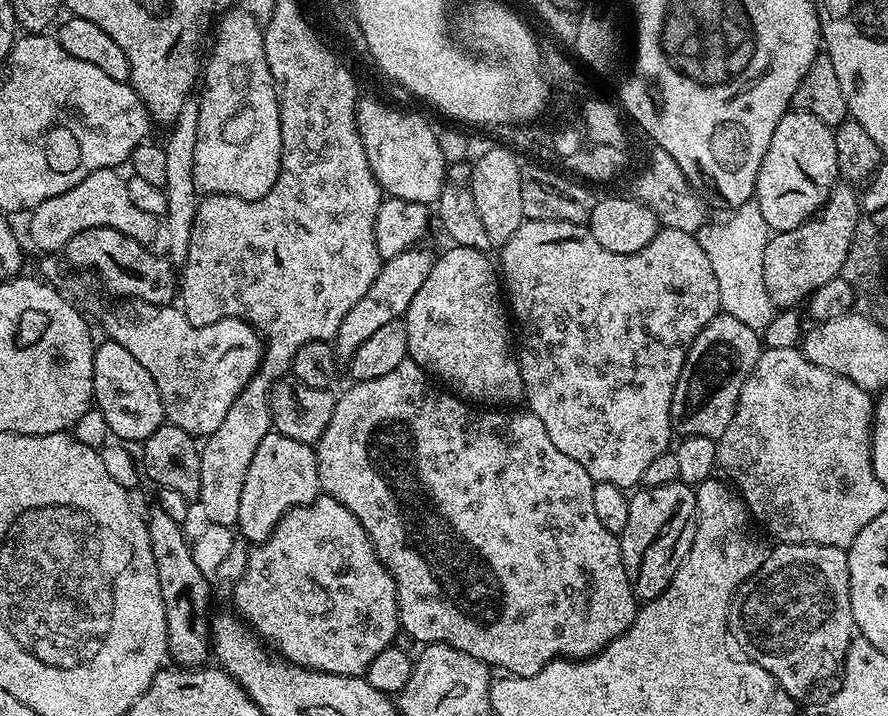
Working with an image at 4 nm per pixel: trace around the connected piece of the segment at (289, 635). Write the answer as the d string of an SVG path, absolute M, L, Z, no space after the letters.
M321 494L309 504L300 504L296 508L291 508L272 531L272 535L261 544L252 548L253 552L248 556L248 569L244 572L244 577L232 588L231 607L238 613L240 620L244 622L249 629L252 628L265 640L263 643L269 649L277 648L279 655L290 664L296 664L298 667L310 672L325 672L326 674L338 674L339 676L359 676L363 677L367 673L370 662L382 654L382 650L393 647L396 632L401 631L400 627L400 603L396 597L396 583L388 567L380 560L380 555L376 552L376 545L366 534L362 522L342 506L333 496Z

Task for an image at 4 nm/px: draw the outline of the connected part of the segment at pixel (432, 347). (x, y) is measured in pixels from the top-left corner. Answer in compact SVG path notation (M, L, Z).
M448 246L448 249L435 259L426 282L422 282L422 287L418 290L418 294L414 294L414 302L410 302L408 311L402 317L402 322L406 326L406 334L408 335L408 355L419 368L423 368L428 373L429 377L435 378L445 389L451 390L455 395L471 402L473 405L516 406L519 405L516 403L521 403L524 400L524 383L520 373L519 359L514 355L514 336L513 333L512 336L508 333L510 316L506 311L505 301L502 299L502 284L498 279L498 272L494 267L493 261L491 264L487 260L488 258L485 253L476 250Z

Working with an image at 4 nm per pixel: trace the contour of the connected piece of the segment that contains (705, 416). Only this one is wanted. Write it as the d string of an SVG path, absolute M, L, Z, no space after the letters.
M718 314L694 338L682 374L674 386L670 414L677 437L701 436L719 441L740 406L742 386L750 378L762 351L757 329L738 322L738 318Z

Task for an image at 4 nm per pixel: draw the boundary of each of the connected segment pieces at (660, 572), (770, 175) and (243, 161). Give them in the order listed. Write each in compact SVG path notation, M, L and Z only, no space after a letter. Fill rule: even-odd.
M691 484L641 487L631 493L626 530L618 533L626 578L637 601L658 598L687 560L696 537L696 488Z
M789 110L778 122L774 130L774 138L770 138L766 158L762 158L754 193L754 203L762 210L762 218L766 218L768 227L773 233L794 230L823 209L824 203L828 200L828 193L838 183L838 154L834 146L835 137L835 131L818 122L814 114Z
M238 6L233 12L228 12L220 20L220 33L216 36L216 45L212 48L212 57L207 57L206 71L202 76L202 84L208 87L208 93L199 97L200 109L198 110L197 145L194 146L193 156L193 180L197 189L204 194L223 194L225 196L240 196L244 200L257 200L266 194L276 184L280 173L280 155L282 154L282 130L280 129L280 97L278 95L278 82L272 76L270 66L266 62L266 50L264 49L264 28L248 12L244 6Z

